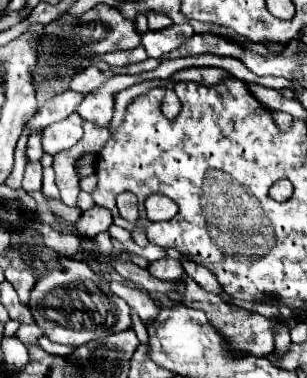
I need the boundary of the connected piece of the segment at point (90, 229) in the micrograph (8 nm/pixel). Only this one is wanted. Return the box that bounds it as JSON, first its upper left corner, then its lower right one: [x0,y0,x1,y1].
[76,205,112,239]

